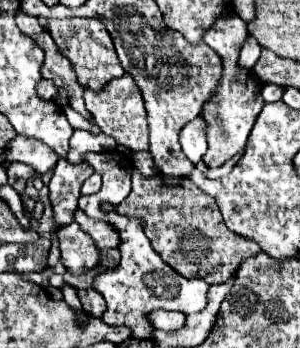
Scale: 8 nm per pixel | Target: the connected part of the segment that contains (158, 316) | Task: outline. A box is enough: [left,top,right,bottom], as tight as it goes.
[150,310,186,332]

